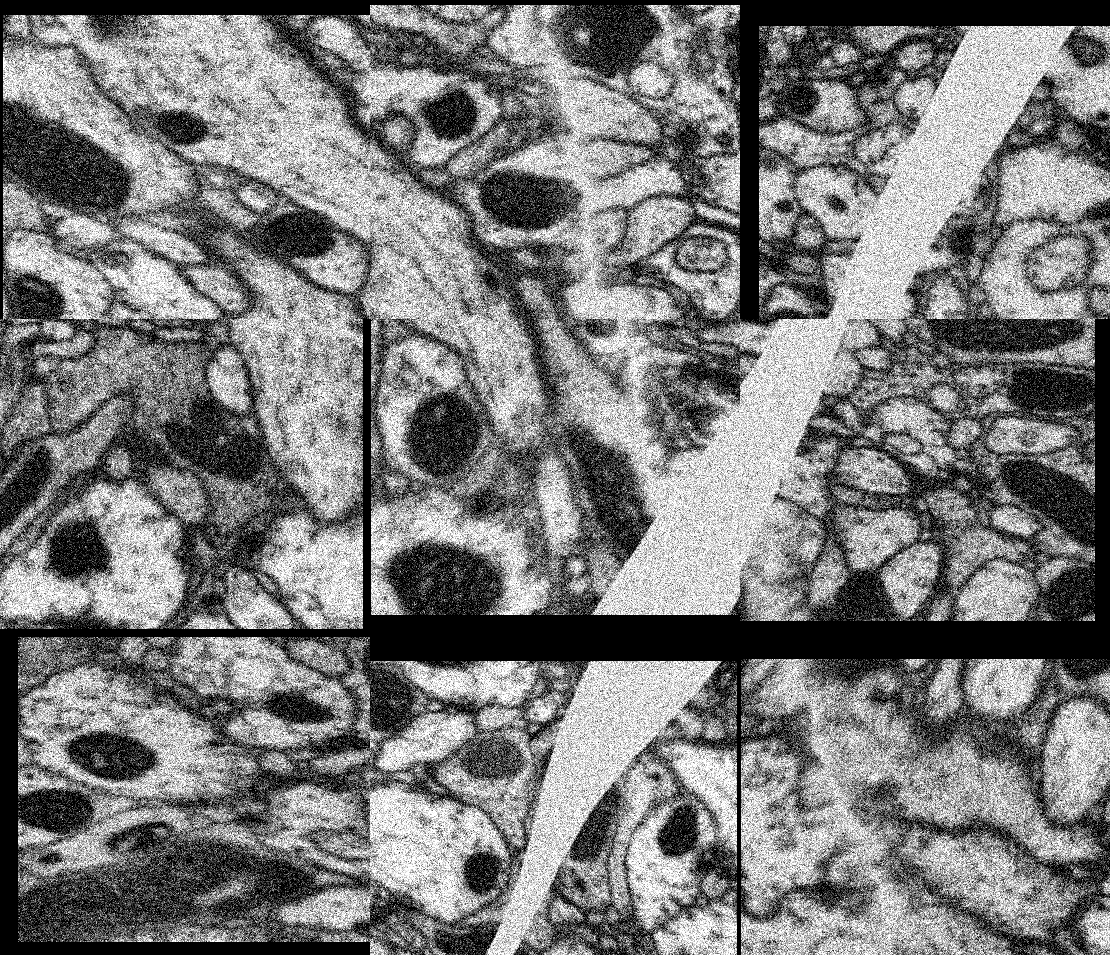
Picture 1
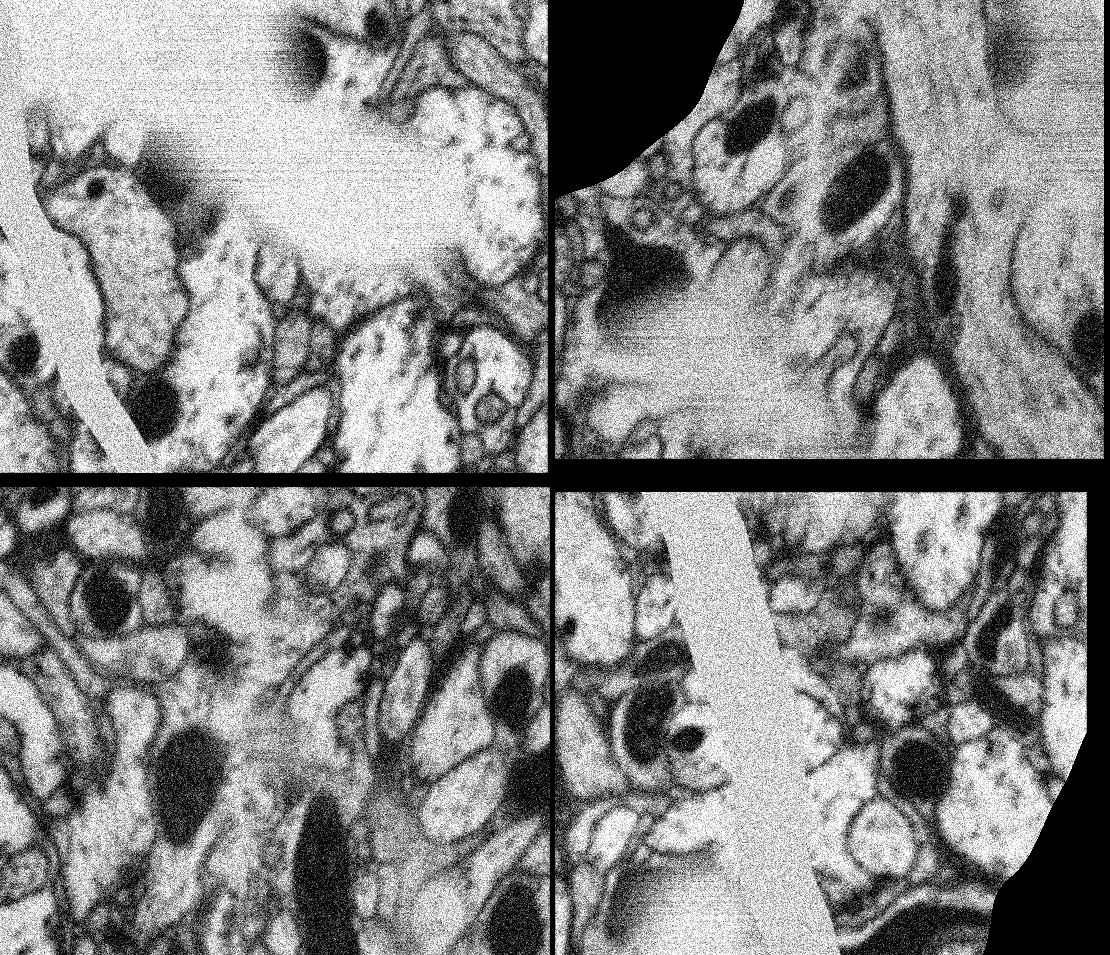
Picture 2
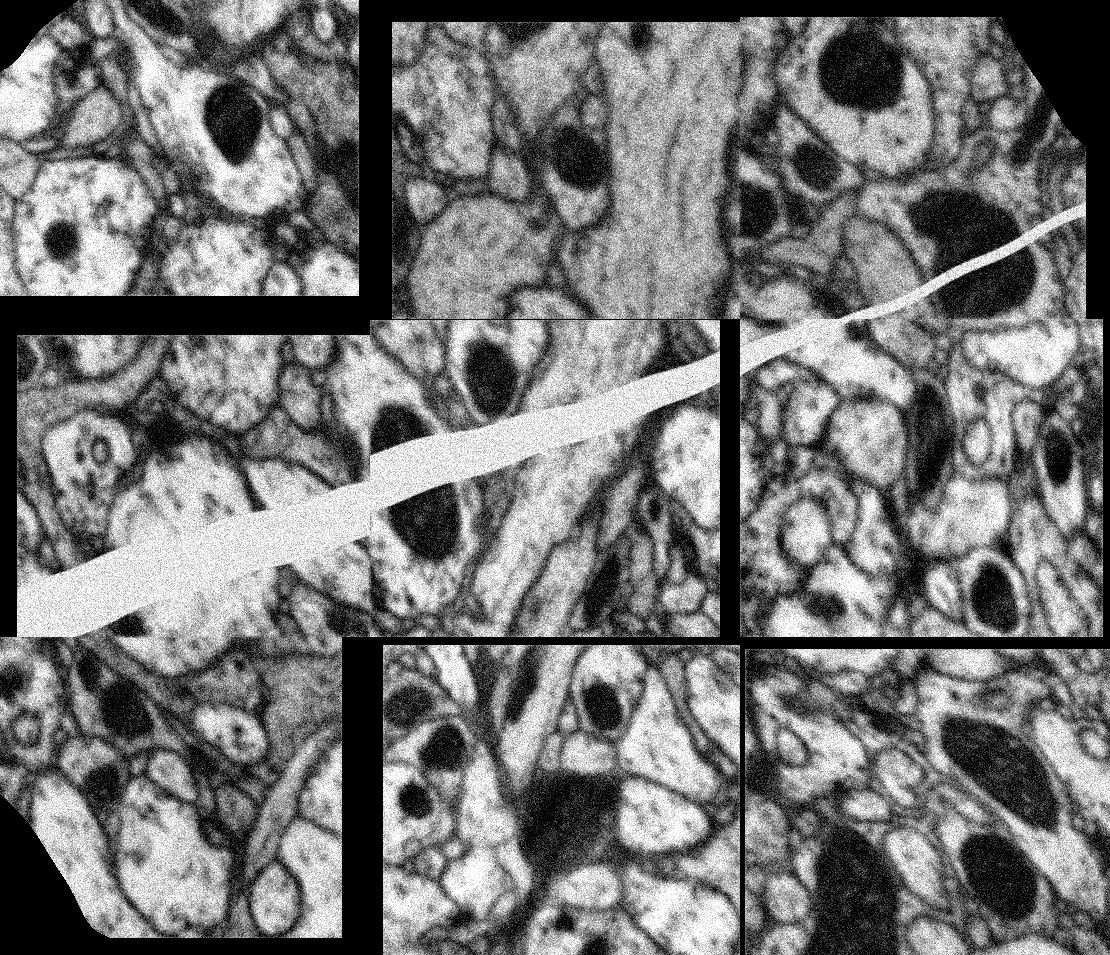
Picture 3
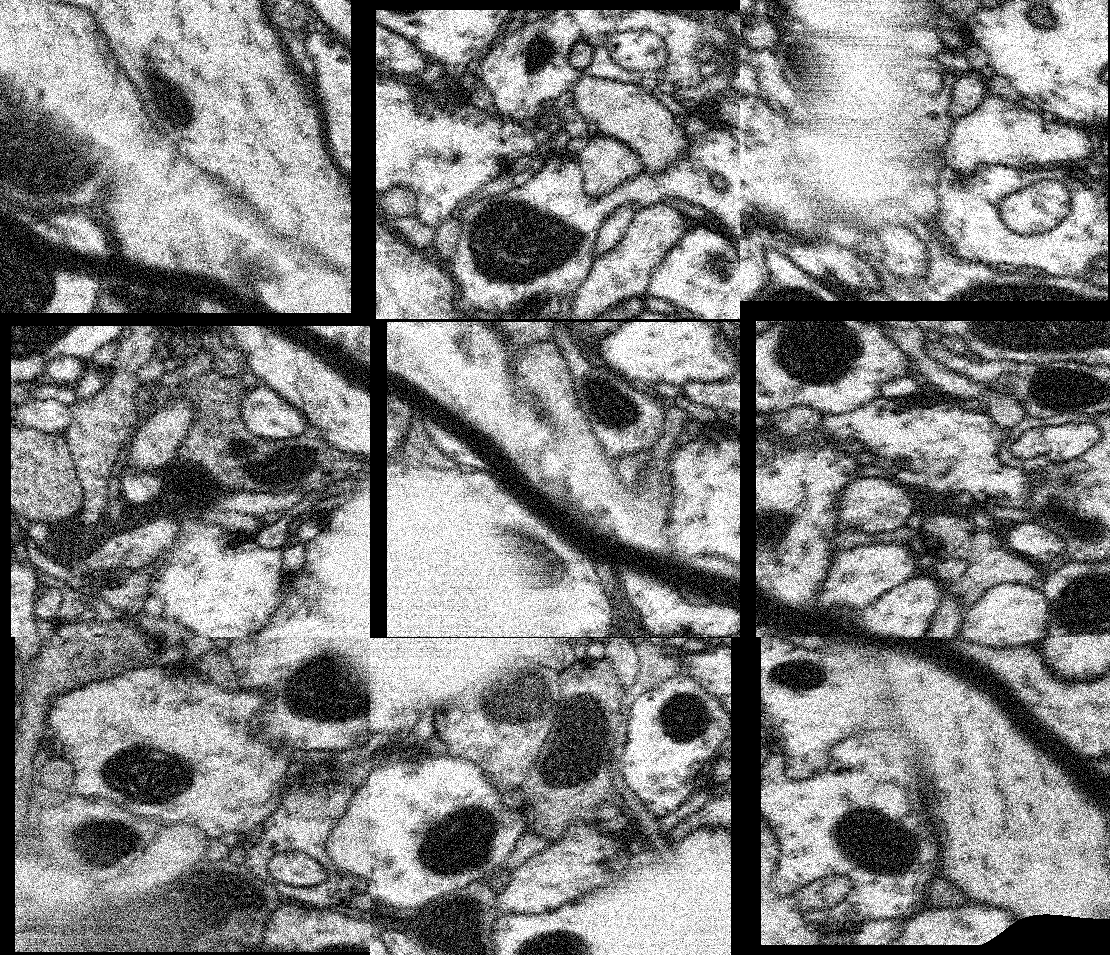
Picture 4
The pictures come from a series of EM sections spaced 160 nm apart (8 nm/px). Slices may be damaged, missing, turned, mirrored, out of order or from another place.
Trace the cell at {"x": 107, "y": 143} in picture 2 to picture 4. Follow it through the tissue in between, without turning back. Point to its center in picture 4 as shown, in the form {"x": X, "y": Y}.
{"x": 264, "y": 414}

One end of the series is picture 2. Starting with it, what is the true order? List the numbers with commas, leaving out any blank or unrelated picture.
2, 3, 1, 4

